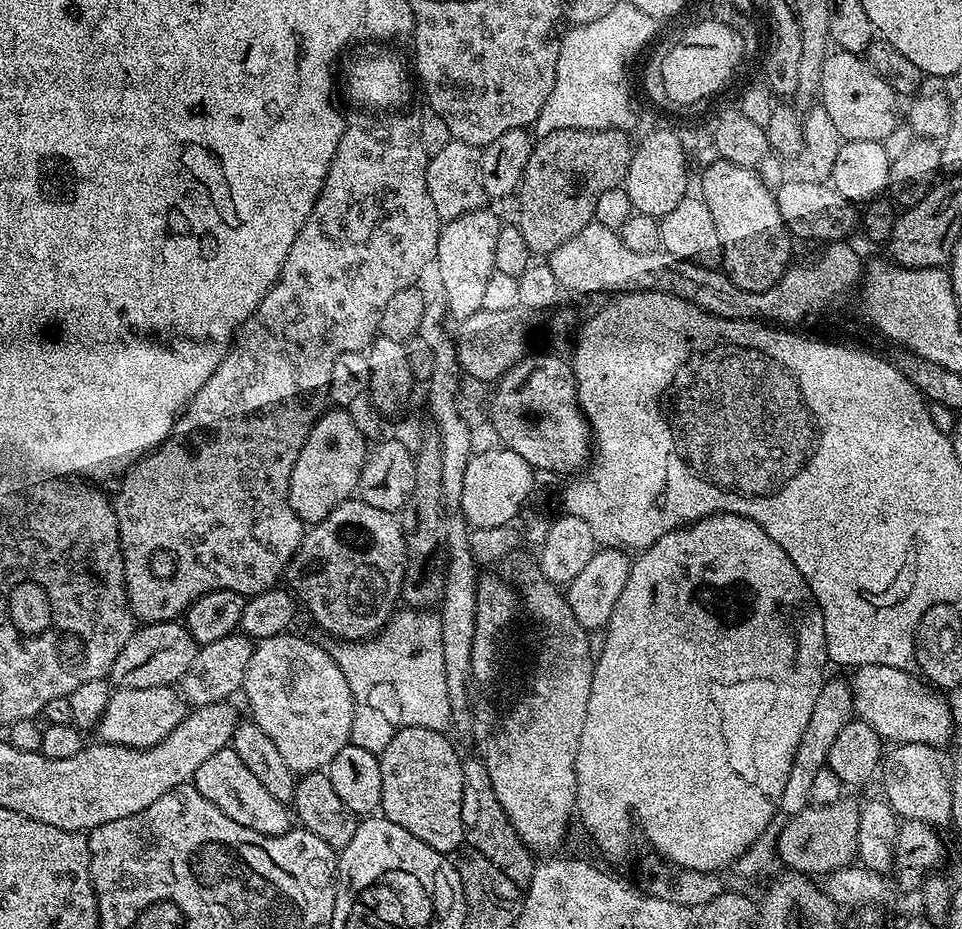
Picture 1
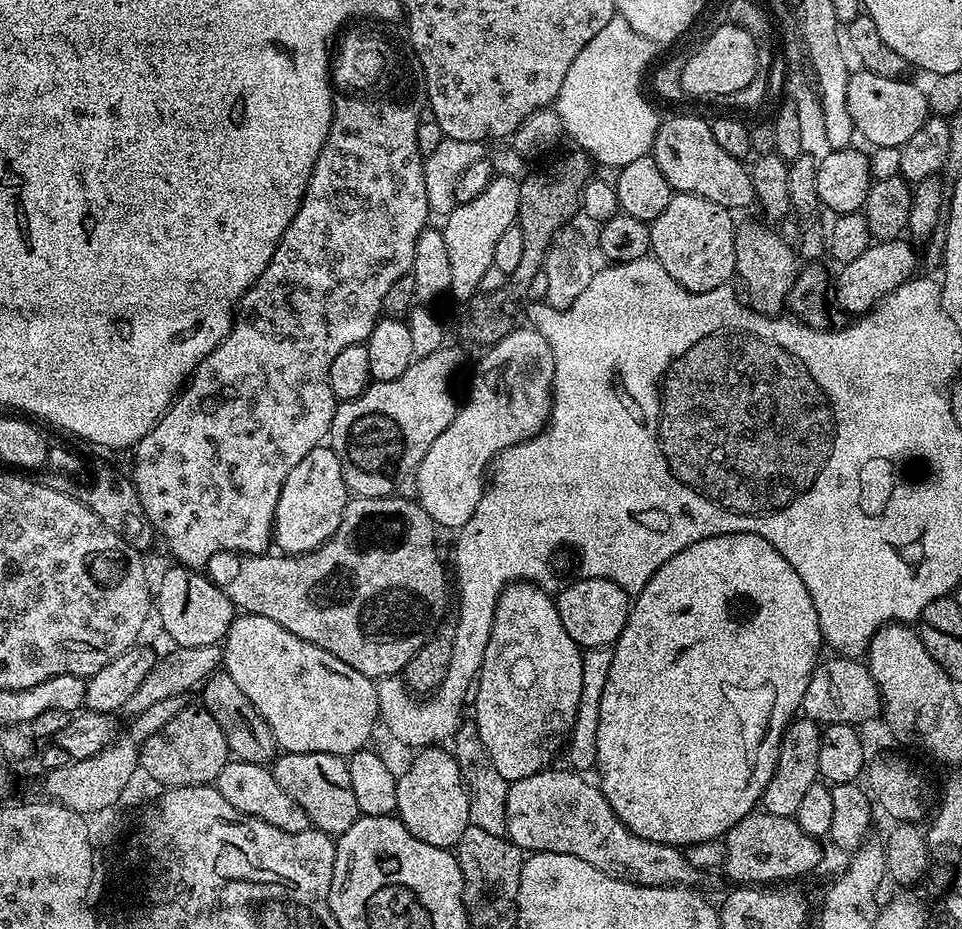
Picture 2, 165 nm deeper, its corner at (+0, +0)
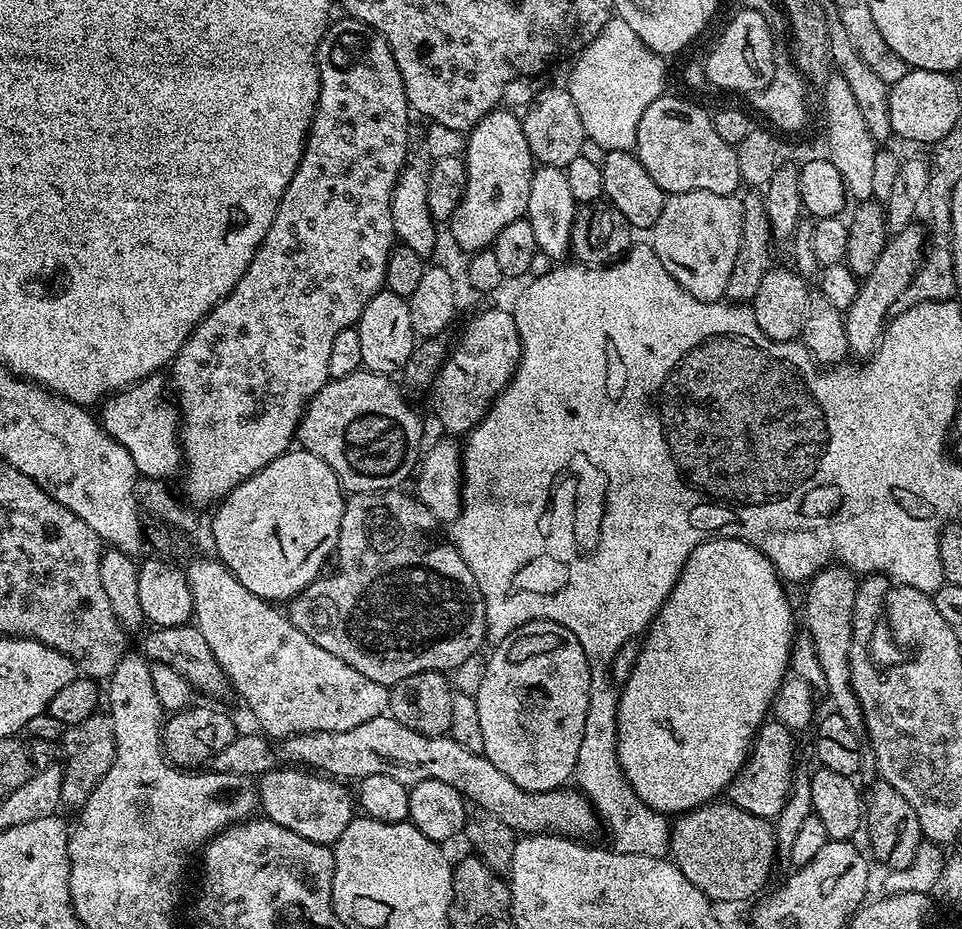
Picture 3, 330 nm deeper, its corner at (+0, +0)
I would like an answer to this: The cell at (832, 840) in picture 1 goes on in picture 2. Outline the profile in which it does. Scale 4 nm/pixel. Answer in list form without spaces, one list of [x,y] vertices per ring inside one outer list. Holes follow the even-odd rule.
[[[753,810],[723,837],[726,858],[722,869],[736,886],[772,886],[775,880],[792,880],[804,876],[820,864],[821,841],[806,834],[791,816],[775,816],[763,810]]]

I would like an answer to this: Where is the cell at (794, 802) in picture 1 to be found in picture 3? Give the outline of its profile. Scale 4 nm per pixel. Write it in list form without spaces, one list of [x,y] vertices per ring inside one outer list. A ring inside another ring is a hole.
[[[772,718],[761,724],[756,732],[752,751],[748,761],[742,766],[732,783],[726,789],[726,796],[731,803],[755,816],[774,818],[786,806],[786,798],[792,789],[792,776],[796,772],[796,740],[793,729]]]

